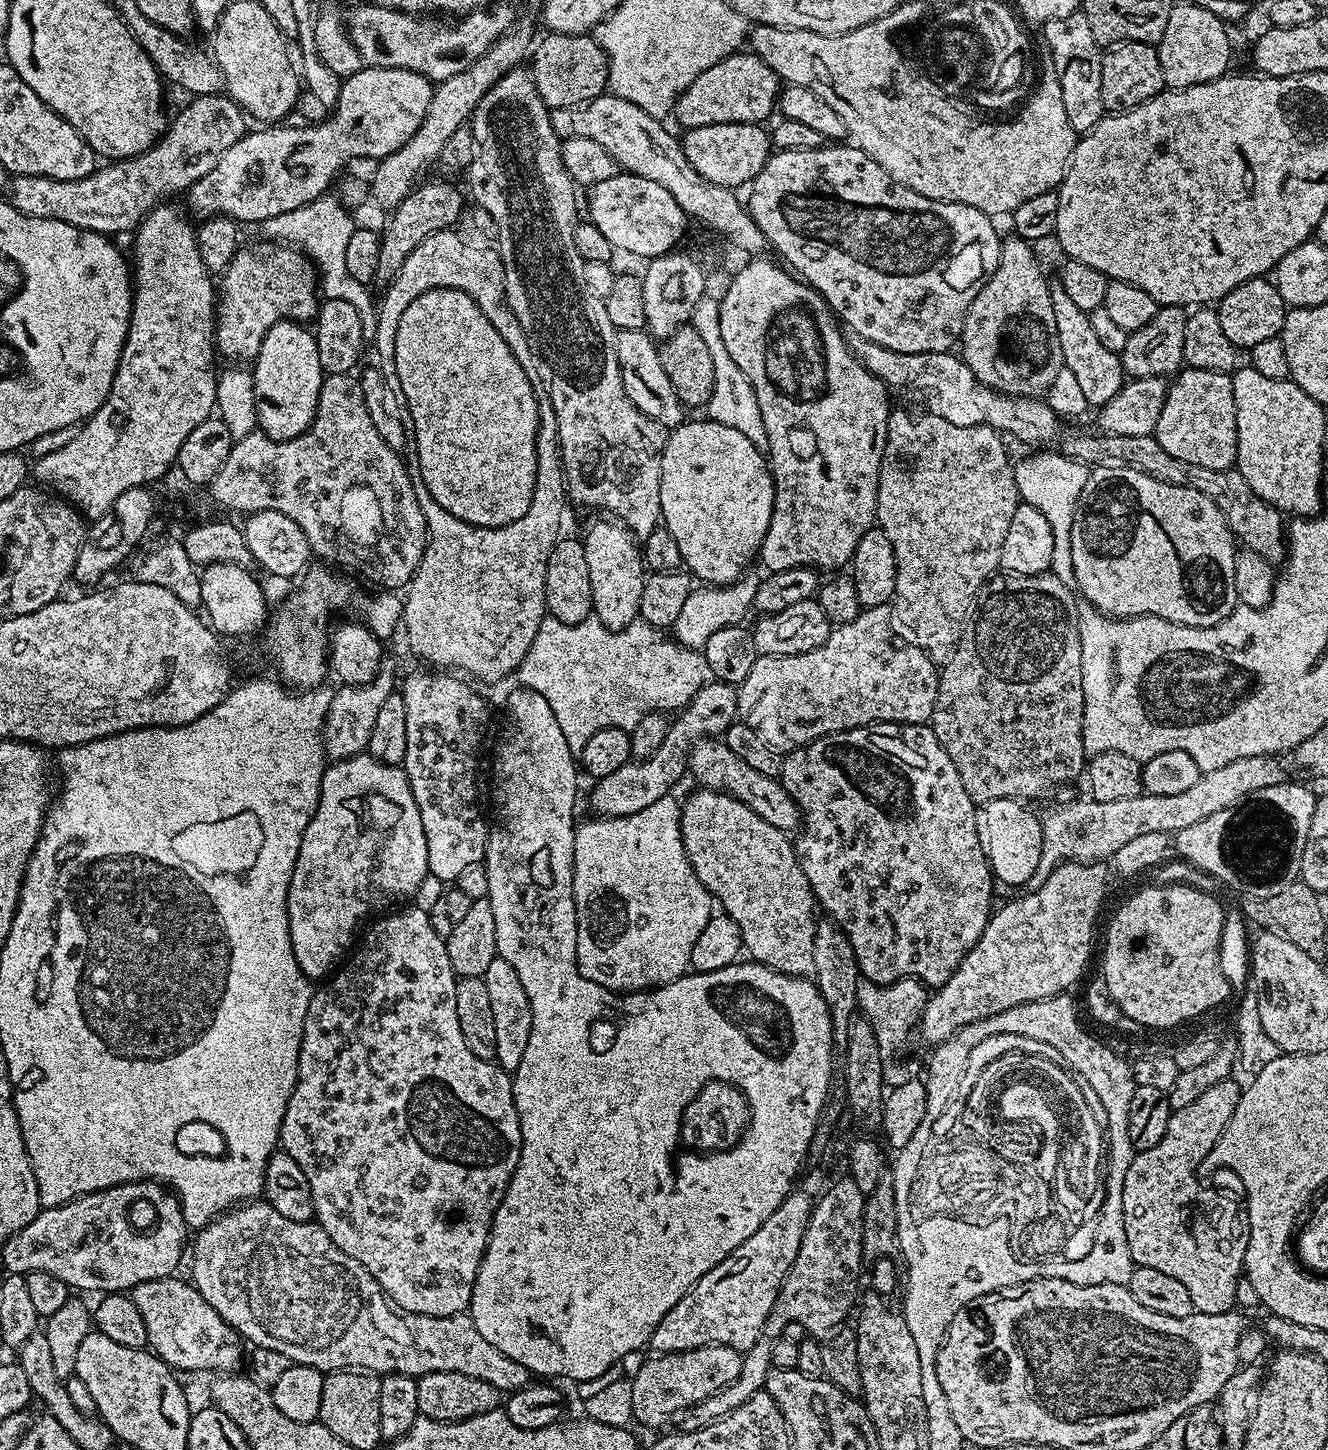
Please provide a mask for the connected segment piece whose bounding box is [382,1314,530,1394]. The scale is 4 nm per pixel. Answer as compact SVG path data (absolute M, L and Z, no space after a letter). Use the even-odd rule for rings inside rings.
M401 1314L396 1320L396 1326L382 1326L382 1350L388 1350L388 1336L396 1336L396 1366L408 1366L403 1370L408 1370L409 1378L419 1378L431 1372L470 1374L470 1378L482 1378L490 1382L490 1386L494 1386L502 1394L511 1394L518 1388L527 1388L530 1384L528 1368L514 1362L514 1358L506 1358L502 1350L490 1346L490 1342L486 1342L486 1338L478 1334L471 1315L412 1316L409 1319L407 1315ZM410 1331L416 1332L416 1340L420 1340L420 1354L412 1354L414 1346Z

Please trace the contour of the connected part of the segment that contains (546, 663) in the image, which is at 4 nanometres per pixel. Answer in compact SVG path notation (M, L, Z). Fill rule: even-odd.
M545 615L532 643L532 650L524 655L524 660L518 669L519 676L519 683L523 687L532 688L533 691L544 696L546 702L550 702L554 710L554 718L558 718L558 726L562 726L562 734L566 734L566 742L574 754L582 750L590 734L603 728L623 728L626 722L635 722L640 719L642 708L632 700L623 700L622 697L616 696L615 688L619 684L629 688L636 696L648 692L652 700L688 702L696 692L702 690L705 684L713 679L703 651L680 647L671 635L665 634L659 628L651 628L645 620L637 618L620 632L611 632L604 627L604 623L595 618L589 618L577 624L563 624L550 615Z

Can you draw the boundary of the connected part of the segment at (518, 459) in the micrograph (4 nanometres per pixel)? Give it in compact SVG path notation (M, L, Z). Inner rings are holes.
M431 286L417 291L402 310L400 321L397 322L397 334L393 338L393 366L396 369L398 392L402 397L407 419L410 421L410 436L414 441L414 448L416 444L416 460L420 463L420 476L428 487L427 495L437 500L447 512L455 513L459 520L467 524L477 524L480 528L500 528L503 524L522 518L522 514L526 514L531 504L532 491L536 484L537 439L541 428L542 406L536 401L536 392L532 389L530 377L524 376L521 380L512 380L512 372L521 369L522 363L476 304L476 299L462 289L445 286Z

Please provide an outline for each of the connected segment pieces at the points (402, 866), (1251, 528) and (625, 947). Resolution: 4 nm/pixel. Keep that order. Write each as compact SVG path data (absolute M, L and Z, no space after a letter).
M367 754L337 760L325 767L320 783L320 805L316 807L316 813L302 834L298 862L288 887L290 942L302 974L313 982L331 977L338 968L336 960L343 961L353 947L352 931L367 916L375 917L391 909L395 900L411 901L408 899L429 876L426 834L422 830L420 811L414 802L414 794L403 767L389 766Z
M1189 466L1182 468L1182 472L1170 472L1170 479L1174 484L1186 485L1186 476L1182 474L1192 474L1188 476L1191 487L1199 492L1211 497L1224 512L1233 533L1243 538L1249 543L1249 547L1260 557L1273 566L1281 565L1287 559L1287 539L1286 528L1281 513L1269 505L1264 500L1258 499L1249 488L1249 484L1242 478L1240 472L1234 468L1226 471L1206 470L1205 467Z
M669 794L659 798L653 805L648 805L644 810L629 816L593 819L593 824L586 824L576 830L576 841L572 847L572 897L576 903L576 965L583 976L590 978L590 982L598 982L598 986L608 988L612 992L623 994L651 990L685 975L690 968L690 950L694 948L694 941L698 934L702 934L702 926L706 926L706 922L714 915L714 899L696 876L684 848L683 830L680 828L682 804L680 800L676 801L674 796Z

